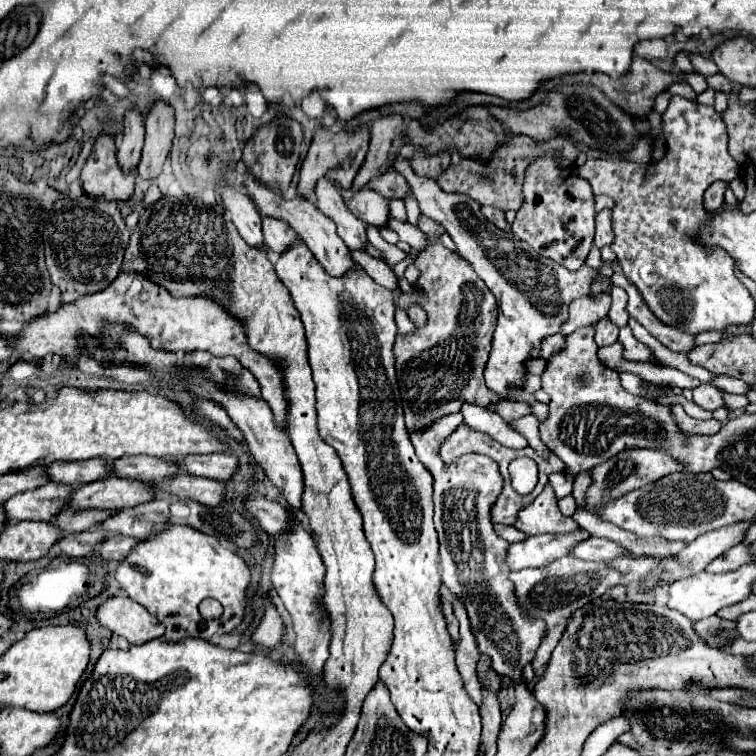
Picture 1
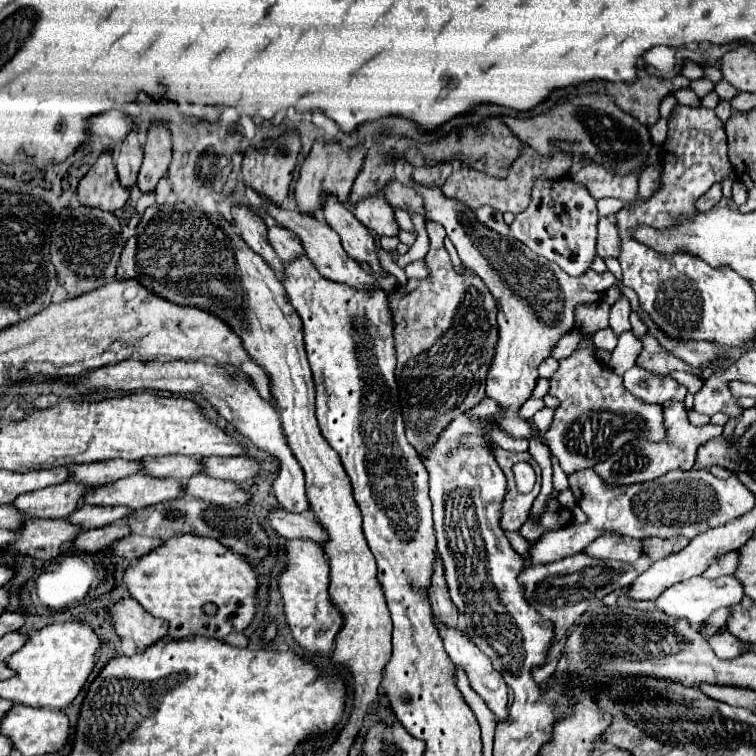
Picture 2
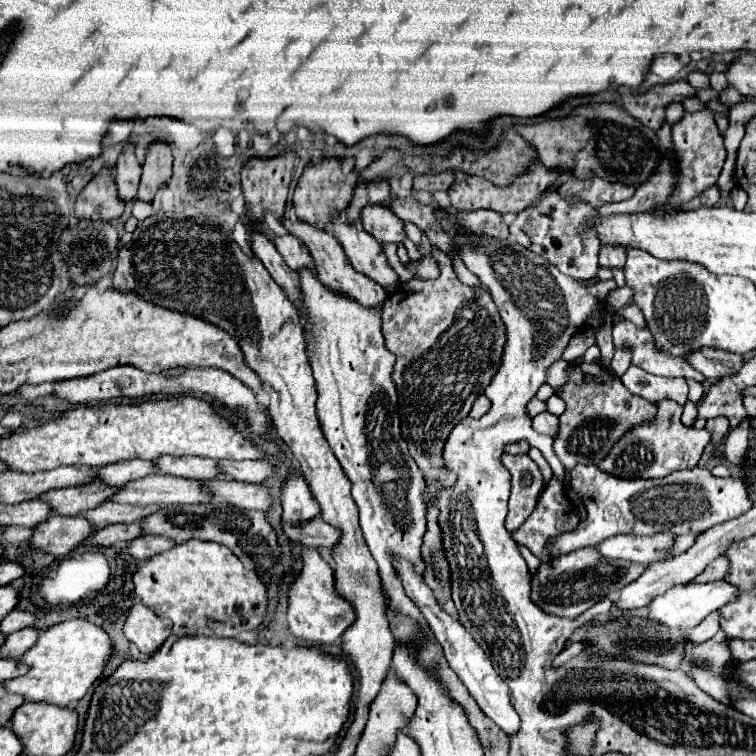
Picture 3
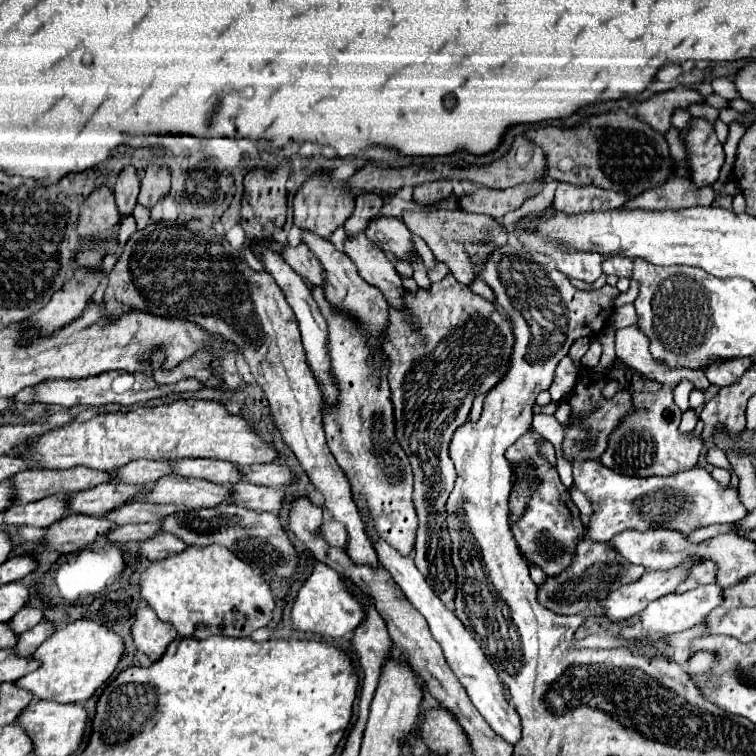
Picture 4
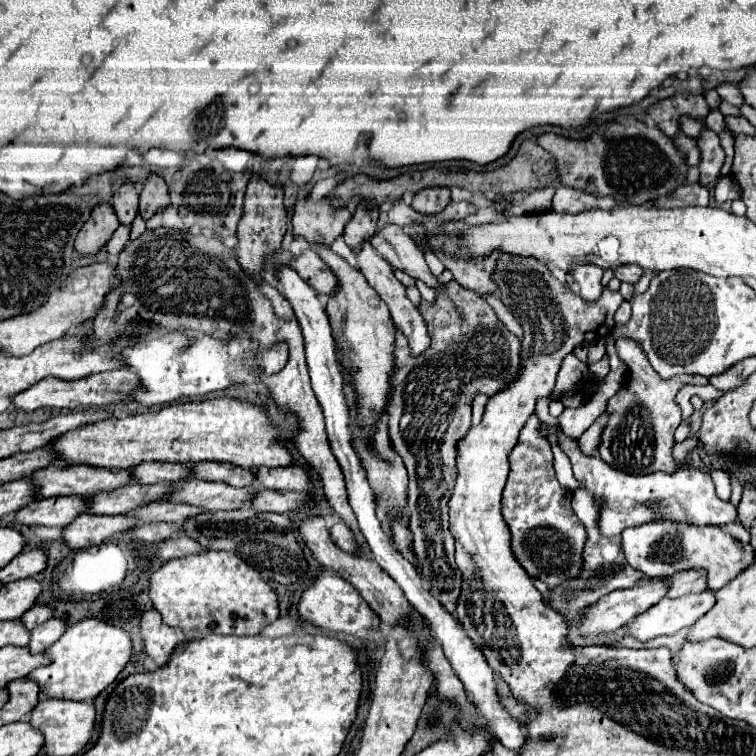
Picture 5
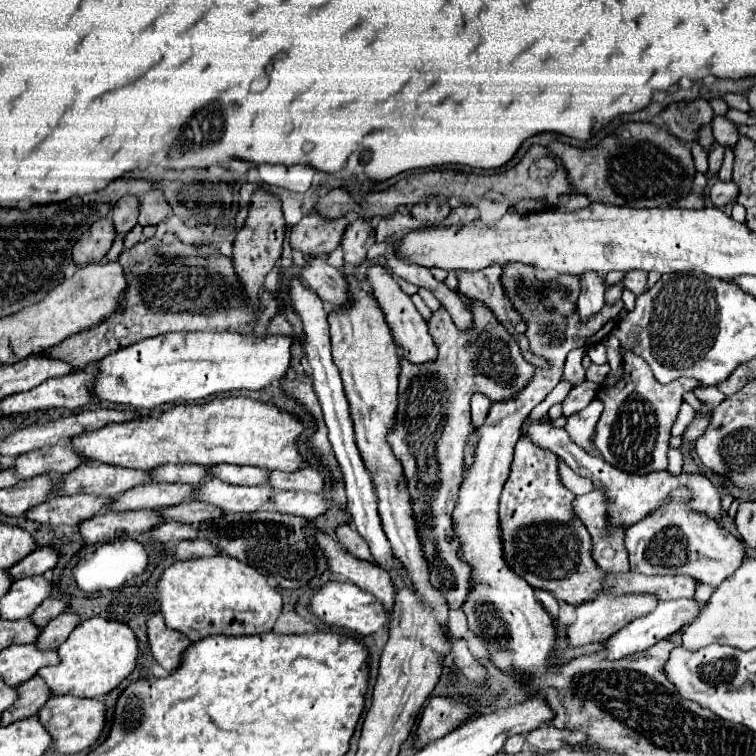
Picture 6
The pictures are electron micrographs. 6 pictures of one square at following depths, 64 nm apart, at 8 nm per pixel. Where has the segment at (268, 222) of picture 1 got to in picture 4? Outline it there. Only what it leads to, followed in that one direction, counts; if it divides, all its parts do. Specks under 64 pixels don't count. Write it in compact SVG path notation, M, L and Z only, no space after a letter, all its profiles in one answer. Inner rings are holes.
M298 244L298 246L282 246L282 258L292 266L292 270L296 274L300 274L302 278L308 278L310 284L322 286L322 266L316 260L316 256L308 250L306 244Z

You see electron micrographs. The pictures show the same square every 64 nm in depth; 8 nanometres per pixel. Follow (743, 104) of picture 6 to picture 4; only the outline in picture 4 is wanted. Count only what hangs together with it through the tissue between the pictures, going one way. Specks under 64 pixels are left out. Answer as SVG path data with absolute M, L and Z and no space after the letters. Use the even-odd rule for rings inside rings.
M714 78L712 80L712 88L714 88L716 94L720 94L726 100L732 100L732 98L738 96L738 92L734 88L734 82L730 78Z

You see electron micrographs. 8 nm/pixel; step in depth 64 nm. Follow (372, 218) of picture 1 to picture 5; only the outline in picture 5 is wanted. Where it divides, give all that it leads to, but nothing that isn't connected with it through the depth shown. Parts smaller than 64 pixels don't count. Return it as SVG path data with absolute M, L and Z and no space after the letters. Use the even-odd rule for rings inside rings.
M384 226L370 238L370 244L378 250L378 254L382 254L382 258L386 258L392 264L392 268L400 268L412 278L424 280L432 288L440 288L436 278L428 270L418 244L404 232L402 226Z

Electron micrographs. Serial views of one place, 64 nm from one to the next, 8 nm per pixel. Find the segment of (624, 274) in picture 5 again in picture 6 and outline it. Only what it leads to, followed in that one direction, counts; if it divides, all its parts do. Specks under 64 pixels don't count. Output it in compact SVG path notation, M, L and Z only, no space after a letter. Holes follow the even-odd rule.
M628 270L622 284L632 290L634 294L642 294L646 290L646 272L644 270Z

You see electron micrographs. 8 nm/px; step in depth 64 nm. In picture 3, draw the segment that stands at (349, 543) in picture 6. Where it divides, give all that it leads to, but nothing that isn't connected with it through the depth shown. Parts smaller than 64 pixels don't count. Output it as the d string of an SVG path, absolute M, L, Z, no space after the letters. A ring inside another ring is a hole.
M320 516L312 518L312 522L304 520L300 524L288 524L286 520L280 520L280 526L292 542L300 542L304 546L316 546L322 550L330 550L336 544L336 538L340 536L340 532L328 526Z

